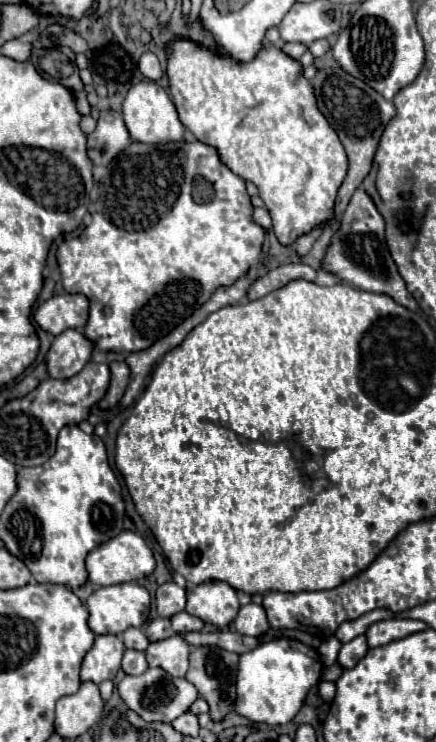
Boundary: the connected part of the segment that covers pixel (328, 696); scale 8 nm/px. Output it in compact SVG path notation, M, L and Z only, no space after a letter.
M321 680L319 686L317 686L317 696L323 702L331 702L335 698L335 684L333 682L327 682L327 680Z

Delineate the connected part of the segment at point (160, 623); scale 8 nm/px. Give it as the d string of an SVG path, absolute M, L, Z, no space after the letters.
M155 618L155 620L145 628L145 634L147 634L147 638L149 638L151 642L157 642L157 640L165 640L165 638L175 636L169 618Z

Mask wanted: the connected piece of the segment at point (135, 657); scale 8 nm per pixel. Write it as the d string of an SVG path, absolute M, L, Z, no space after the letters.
M125 650L123 654L123 662L121 662L121 668L125 674L143 674L147 670L147 660L145 660L145 654L139 652L139 650Z

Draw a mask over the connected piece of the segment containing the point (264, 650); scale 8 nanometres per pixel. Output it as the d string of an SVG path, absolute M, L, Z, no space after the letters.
M277 638L263 642L257 648L239 656L237 668L237 698L235 712L251 722L263 722L269 726L281 726L295 718L307 692L317 686L323 672L317 650L305 646L299 640Z

